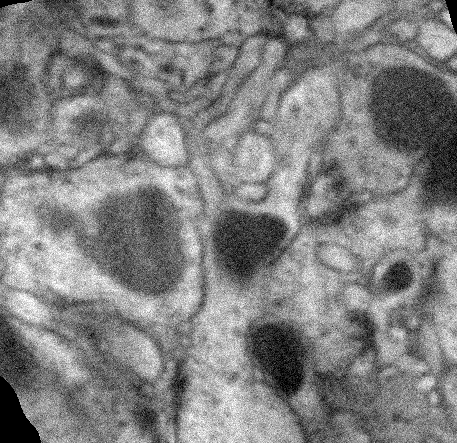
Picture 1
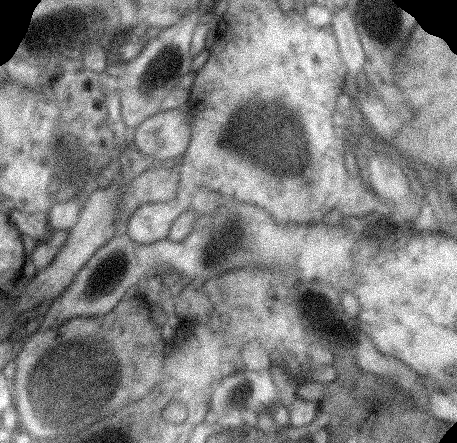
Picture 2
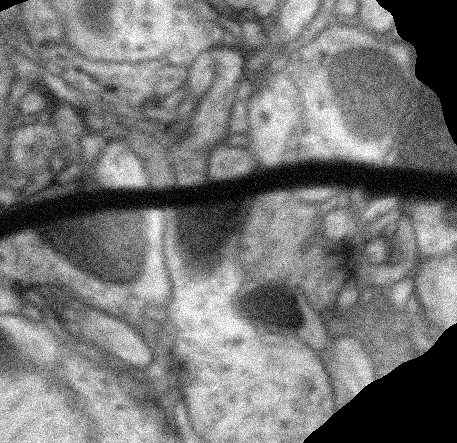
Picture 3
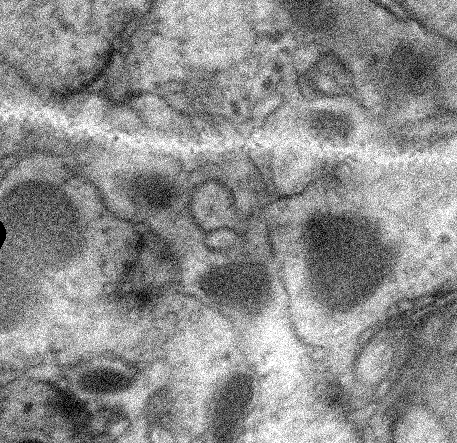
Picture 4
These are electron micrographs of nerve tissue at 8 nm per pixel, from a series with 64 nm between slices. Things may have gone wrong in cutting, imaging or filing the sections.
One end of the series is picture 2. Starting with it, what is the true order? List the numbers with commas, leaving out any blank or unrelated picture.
2, 4, 1, 3

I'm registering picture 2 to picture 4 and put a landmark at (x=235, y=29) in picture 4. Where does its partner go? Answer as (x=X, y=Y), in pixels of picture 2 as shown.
(x=33, y=100)

